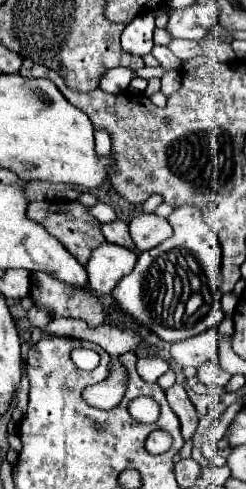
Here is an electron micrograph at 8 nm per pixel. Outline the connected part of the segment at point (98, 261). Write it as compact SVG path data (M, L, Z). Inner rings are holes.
M103 242L99 248L93 250L87 262L91 290L97 294L111 292L117 286L117 282L133 270L135 262L137 254L133 250Z

